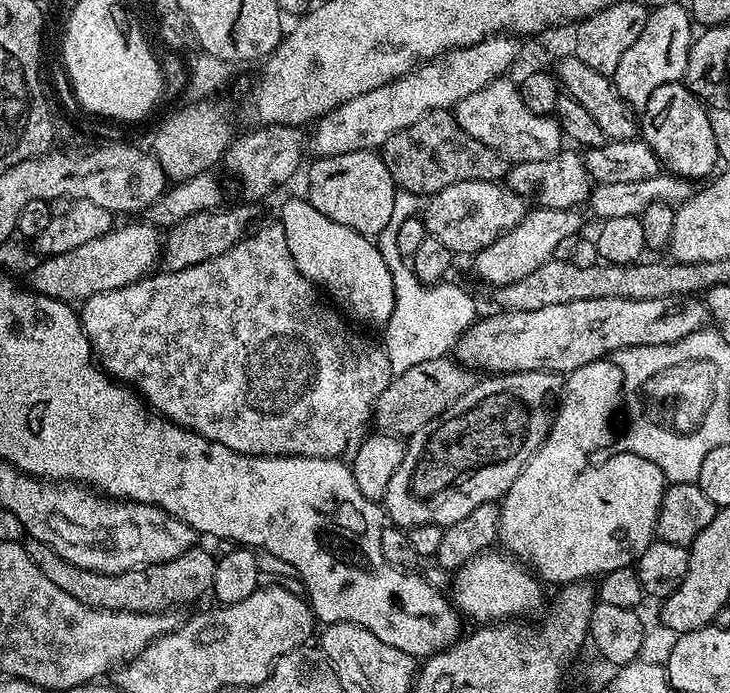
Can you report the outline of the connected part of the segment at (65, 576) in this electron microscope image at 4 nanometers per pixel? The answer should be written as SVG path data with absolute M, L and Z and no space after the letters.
M28 538L23 541L30 558L66 594L78 598L91 608L105 608L115 612L166 612L176 610L179 604L192 604L199 596L208 596L214 582L217 557L203 546L197 546L170 558L161 564L148 564L145 568L135 568L122 574L102 574L94 570L82 570L66 562L54 549L42 542Z

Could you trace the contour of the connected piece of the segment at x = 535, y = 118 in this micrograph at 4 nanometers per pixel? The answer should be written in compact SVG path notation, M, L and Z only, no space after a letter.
M501 78L482 86L482 90L474 90L467 98L462 98L454 109L458 126L470 134L470 138L478 138L482 146L490 146L490 150L498 150L505 160L512 164L522 162L538 162L538 158L550 158L561 151L562 133L559 124L552 116L530 114L526 102L522 102L517 81Z

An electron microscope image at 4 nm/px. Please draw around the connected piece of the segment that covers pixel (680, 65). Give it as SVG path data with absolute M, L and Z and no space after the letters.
M660 4L653 7L646 18L646 26L642 26L642 34L634 41L634 46L622 54L622 62L618 62L618 70L614 70L611 82L616 87L616 92L622 99L631 104L633 109L643 109L646 102L650 102L650 94L658 90L658 86L666 86L684 80L684 71L688 65L688 55L692 49L694 39L694 21L689 13L689 9L680 4Z

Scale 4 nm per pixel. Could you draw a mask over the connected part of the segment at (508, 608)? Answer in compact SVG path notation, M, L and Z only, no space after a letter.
M489 550L479 552L470 562L466 562L462 567L455 569L452 580L452 592L450 599L456 606L461 617L477 620L475 623L480 626L487 626L493 622L508 622L513 618L524 618L527 612L532 612L540 604L541 581L535 575L530 574L529 569L521 564L515 556L507 551Z

